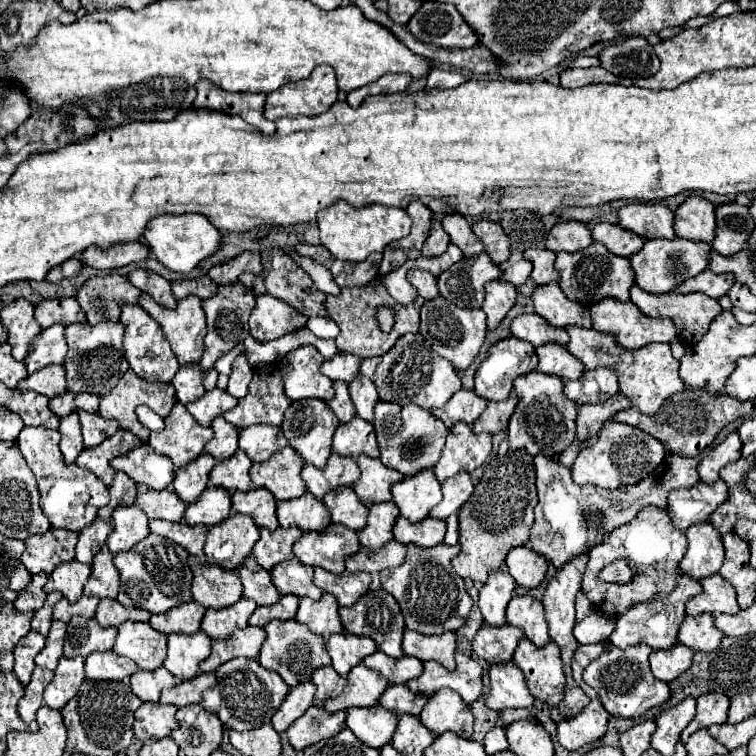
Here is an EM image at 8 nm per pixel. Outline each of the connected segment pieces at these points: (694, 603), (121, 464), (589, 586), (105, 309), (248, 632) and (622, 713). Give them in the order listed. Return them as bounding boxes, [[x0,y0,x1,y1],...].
[[687,575,739,617],[113,443,175,491],[581,507,687,619],[77,273,141,325],[199,627,265,673],[583,645,671,719]]

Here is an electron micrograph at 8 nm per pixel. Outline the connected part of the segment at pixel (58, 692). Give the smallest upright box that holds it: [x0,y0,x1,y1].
[43,657,85,709]

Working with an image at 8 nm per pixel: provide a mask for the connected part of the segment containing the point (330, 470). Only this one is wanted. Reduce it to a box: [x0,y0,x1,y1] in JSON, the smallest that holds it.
[301,453,359,499]

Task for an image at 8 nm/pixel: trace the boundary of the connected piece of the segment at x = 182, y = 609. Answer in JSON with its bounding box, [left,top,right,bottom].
[149,601,205,635]

